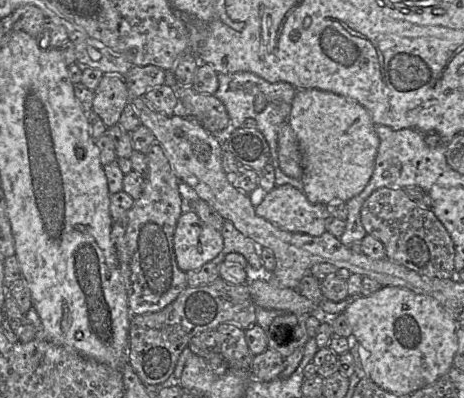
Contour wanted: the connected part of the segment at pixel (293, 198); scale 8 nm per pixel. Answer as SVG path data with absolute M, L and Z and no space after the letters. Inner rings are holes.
M289 184L275 186L254 207L256 215L281 230L321 236L326 232L325 219L329 217L325 205L314 205L305 194Z

